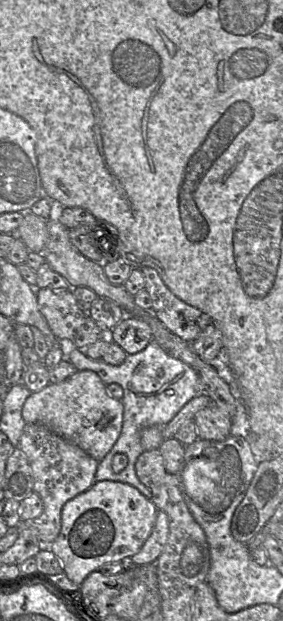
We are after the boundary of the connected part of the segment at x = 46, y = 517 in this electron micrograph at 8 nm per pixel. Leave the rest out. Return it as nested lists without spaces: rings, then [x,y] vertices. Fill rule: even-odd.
[[[26,423],[17,448],[26,456],[33,474],[33,491],[42,499],[43,512],[34,520],[25,520],[38,530],[40,550],[50,549],[61,529],[61,513],[64,504],[86,491],[95,483],[99,461],[77,445],[55,434],[39,423]]]

